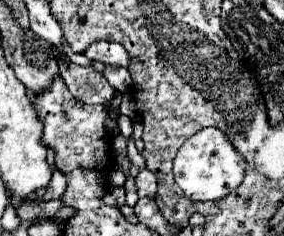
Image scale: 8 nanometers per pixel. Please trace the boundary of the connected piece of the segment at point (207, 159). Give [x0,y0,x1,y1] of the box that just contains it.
[173,127,245,201]

